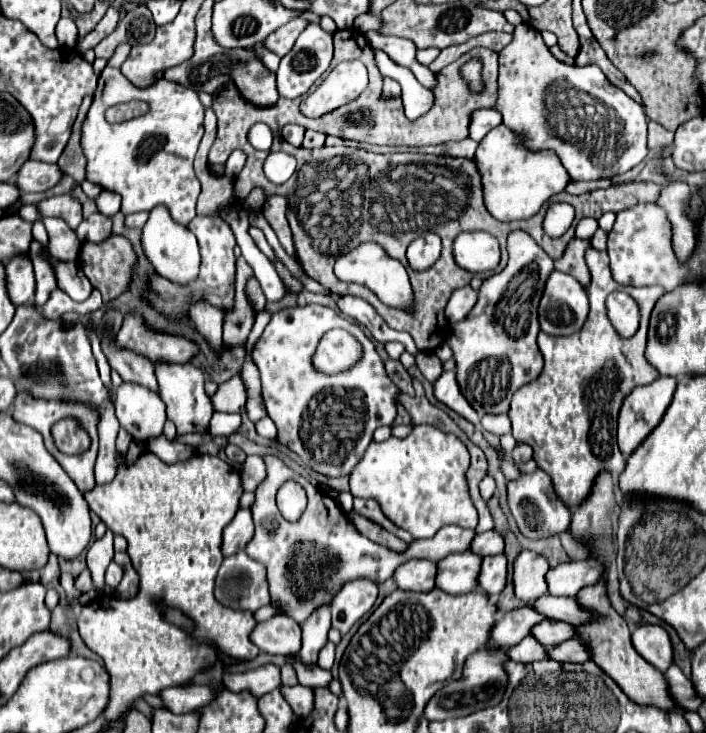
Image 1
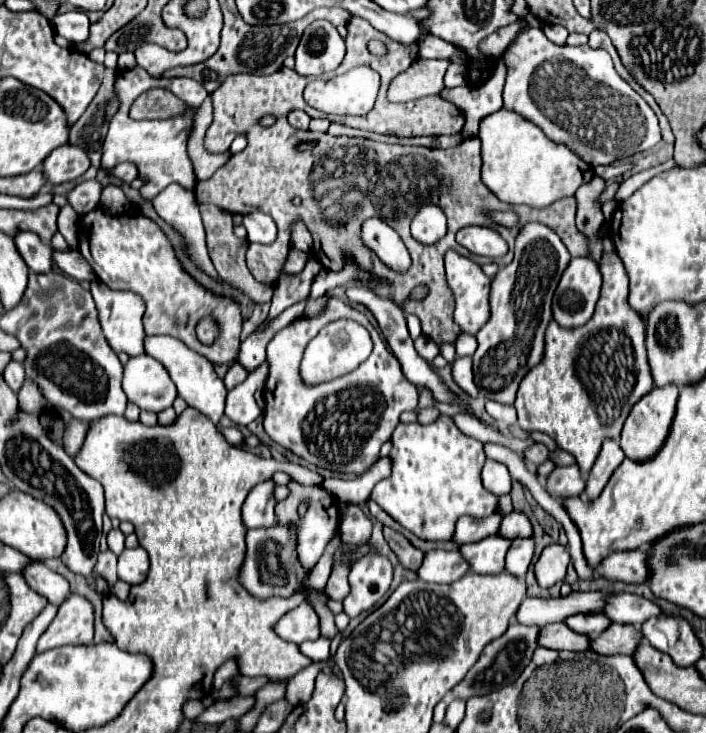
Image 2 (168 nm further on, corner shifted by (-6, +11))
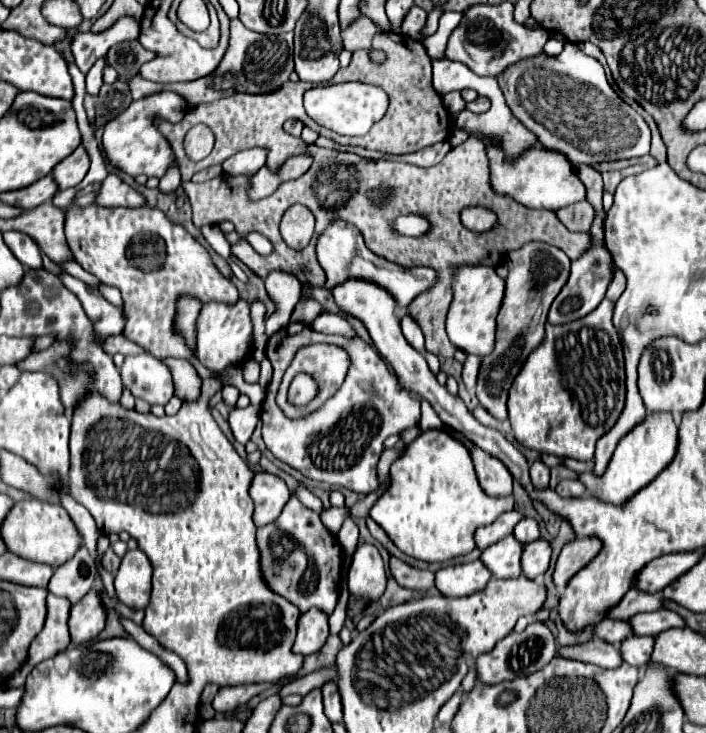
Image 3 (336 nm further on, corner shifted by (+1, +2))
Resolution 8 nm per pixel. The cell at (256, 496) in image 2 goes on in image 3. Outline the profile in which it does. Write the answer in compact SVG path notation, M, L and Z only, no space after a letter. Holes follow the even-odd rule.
M258 471L250 485L250 497L256 503L256 511L254 511L256 525L262 527L266 523L276 521L282 507L288 503L290 495L292 493L288 485L280 477L266 471Z

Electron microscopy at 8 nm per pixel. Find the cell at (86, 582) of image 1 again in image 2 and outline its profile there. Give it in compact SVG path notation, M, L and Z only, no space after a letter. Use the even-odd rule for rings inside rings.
M107 550L107 552L99 554L99 560L97 560L97 564L95 564L95 576L105 578L107 584L109 584L109 588L115 586L115 582L117 582L119 578L117 575L117 556L115 556L113 552Z

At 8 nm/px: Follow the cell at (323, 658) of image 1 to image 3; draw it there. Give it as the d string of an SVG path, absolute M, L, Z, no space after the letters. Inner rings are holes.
M290 497L280 517L258 529L258 547L262 561L262 575L272 591L286 597L300 611L318 607L332 613L340 595L342 547L334 533L330 533L320 515L304 507L296 497Z

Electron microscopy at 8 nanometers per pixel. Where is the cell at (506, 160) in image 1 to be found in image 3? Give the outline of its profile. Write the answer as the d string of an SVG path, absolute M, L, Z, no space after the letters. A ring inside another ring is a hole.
M480 135L478 139L484 141L486 145L486 151L490 157L490 169L492 169L492 187L500 195L508 195L530 209L552 209L552 211L586 199L584 183L578 179L572 167L568 167L568 161L564 161L566 159L564 155L534 147L526 151L516 163L506 163L500 153L500 147L494 141Z

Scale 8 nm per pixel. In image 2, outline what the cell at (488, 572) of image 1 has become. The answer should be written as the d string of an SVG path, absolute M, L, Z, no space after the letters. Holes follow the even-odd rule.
M515 538L511 542L509 552L507 552L505 572L525 578L525 572L531 564L531 558L533 558L533 548L535 548L535 542L531 538Z

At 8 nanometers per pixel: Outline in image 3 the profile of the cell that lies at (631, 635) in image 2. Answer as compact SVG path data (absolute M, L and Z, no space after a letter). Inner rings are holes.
M632 635L626 641L622 641L620 651L628 665L634 665L638 669L644 669L650 663L650 655L654 649L654 637L638 637Z

